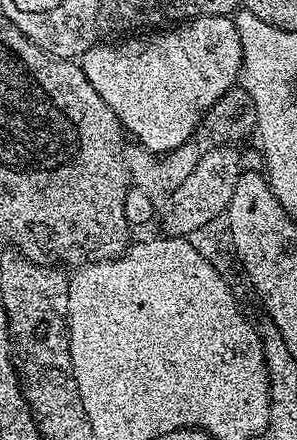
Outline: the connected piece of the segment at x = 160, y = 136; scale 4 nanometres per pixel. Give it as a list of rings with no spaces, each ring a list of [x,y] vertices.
[[[196,16],[194,20],[177,22],[172,26],[166,27],[164,30],[153,30],[148,34],[137,34],[134,35],[132,39],[133,38],[134,40],[131,41],[130,44],[125,41],[128,40],[125,38],[118,39],[121,40],[118,44],[109,44],[113,42],[98,42],[79,57],[79,63],[83,74],[87,78],[87,82],[91,82],[91,86],[95,86],[99,98],[103,98],[103,102],[107,102],[107,106],[111,106],[111,110],[119,118],[122,129],[124,129],[128,135],[130,132],[130,134],[134,136],[132,139],[136,141],[138,145],[147,149],[147,151],[156,154],[166,154],[179,146],[190,143],[190,141],[194,139],[198,126],[201,125],[201,119],[205,117],[205,111],[207,111],[227,89],[234,87],[234,85],[238,83],[241,75],[241,43],[239,42],[237,26],[229,16]]]

